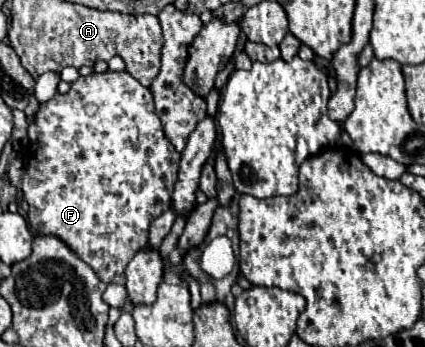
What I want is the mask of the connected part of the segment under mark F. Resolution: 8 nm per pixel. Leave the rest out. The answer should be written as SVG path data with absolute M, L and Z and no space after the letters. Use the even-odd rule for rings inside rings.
M105 71L105 73L93 73L89 77L79 77L75 83L71 83L69 93L65 95L57 95L47 103L39 105L39 111L35 115L35 123L29 125L29 151L31 157L27 161L25 173L21 177L21 193L23 199L29 203L29 225L37 235L55 235L59 237L65 245L69 245L79 259L83 259L103 283L125 283L125 267L127 263L141 251L147 247L147 235L149 235L149 225L153 223L153 219L157 219L161 213L165 213L165 209L169 209L169 197L173 191L173 185L177 181L177 169L179 169L179 159L181 155L173 149L173 145L169 143L169 139L163 133L163 125L159 115L155 113L155 105L153 105L153 95L149 91L149 87L143 87L133 75L129 75L127 71Z

